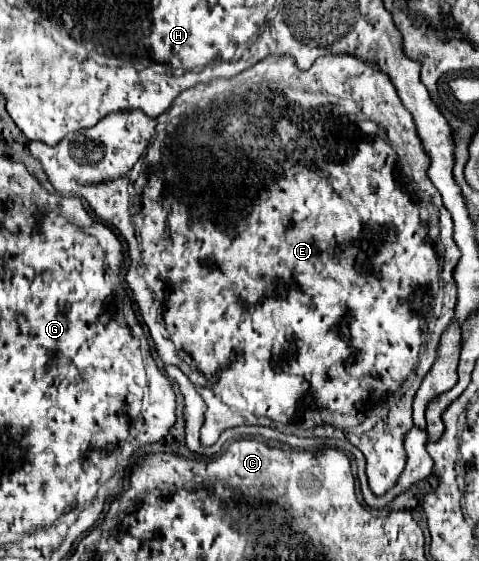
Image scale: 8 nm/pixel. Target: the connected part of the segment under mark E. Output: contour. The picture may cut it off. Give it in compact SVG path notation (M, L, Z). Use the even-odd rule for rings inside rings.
M325 55L325 57L321 57L321 59L317 59L317 61L315 61L315 63L313 63L313 67L311 67L311 69L309 69L309 71L307 71L307 73L303 73L303 79L305 79L305 85L309 85L309 87L319 87L319 89L321 89L321 91L305 91L305 89L303 89L303 87L301 87L301 85L297 85L297 79L295 79L295 77L293 77L293 79L291 79L291 59L289 59L289 57L267 57L267 59L265 59L265 61L263 61L263 63L257 63L257 65L255 65L255 67L251 67L251 69L247 69L247 71L243 71L243 73L239 73L239 75L237 75L237 77L233 77L233 79L221 79L221 105L197 105L197 87L193 87L193 89L187 89L187 91L185 91L185 101L177 101L177 99L175 99L175 101L173 101L173 105L171 105L171 109L169 109L169 111L165 111L165 113L163 113L163 115L161 115L161 117L159 117L159 119L151 119L151 117L147 117L147 115L145 115L145 113L141 113L141 111L125 111L125 113L111 113L111 115L109 115L109 117L103 117L103 119L101 119L101 121L99 121L99 123L97 123L97 125L95 125L95 127L91 127L91 129L83 129L83 131L81 131L81 133L69 133L69 135L67 135L67 137L65 137L65 139L61 139L61 141L59 141L59 143L57 143L57 145L55 145L55 147L49 147L49 145L45 145L45 143L41 143L41 141L31 141L31 145L29 145L29 149L31 149L31 155L33 155L33 157L37 157L37 159L39 159L39 161L41 161L41 163L43 163L43 169L45 169L45 173L47 173L47 177L49 177L49 181L51 181L51 185L53 185L53 187L55 187L55 194L51 194L51 195L61 195L61 197L75 197L75 199L79 199L79 201L81 201L81 205L83 205L83 207L85 207L85 211L87 211L87 213L89 213L89 215L91 215L91 217L93 217L93 219L97 219L97 218L96 218L96 217L94 217L94 216L93 216L93 215L97 215L97 217L101 217L101 219L103 219L103 221L107 221L107 223L111 223L111 225L115 225L115 227L117 227L117 229L119 229L119 233L121 233L121 235L123 235L123 237L125 237L125 241L127 241L127 243L129 243L129 257L131 257L131 265L129 265L129 273L127 273L127 285L129 285L129 287L131 287L131 291L133 291L133 297L135 297L135 301L137 301L137 305L139 305L139 311L141 311L141 315L143 315L143 319L145 319L145 323L147 323L147 327L149 327L149 335L151 335L151 337L153 337L153 341L155 341L155 345L157 345L157 353L159 353L159 351L161 351L161 353L159 353L159 357L161 357L161 359L163 359L163 353L165 353L165 351L163 351L163 343L165 343L165 341L163 341L163 335L167 335L167 333L169 333L169 339L171 339L171 341L173 341L173 343L171 343L171 347L175 347L175 365L177 365L177 366L179 366L179 365L181 365L181 361L183 361L183 362L184 362L184 363L185 363L185 365L181 365L181 370L182 370L182 371L183 371L183 372L184 372L184 373L185 373L185 374L186 374L186 375L187 375L187 376L188 376L188 377L189 377L189 379L190 379L190 380L191 380L191 382L192 382L192 383L193 383L193 384L194 384L194 386L195 386L195 389L197 389L197 391L199 391L199 395L201 395L201 397L203 397L203 401L205 401L205 405L207 405L207 413L205 413L205 423L203 423L203 427L201 427L201 443L203 443L203 445L205 445L205 447L209 447L209 445L213 445L213 443L215 443L215 441L217 441L217 439L219 439L219 435L221 435L221 431L225 431L225 429L227 429L227 427L237 427L237 425L245 425L245 421L249 421L249 423L257 423L257 421L255 421L255 417L267 417L267 419L271 419L271 421L273 421L273 423L275 423L275 425L281 425L281 431L283 431L283 433L293 433L293 429L297 429L297 435L299 435L299 437L317 437L317 435L319 435L319 437L339 437L339 439L343 439L343 437L345 437L345 439L347 439L347 441L351 441L351 443L353 443L353 445L355 445L355 447L357 447L357 449L361 449L361 453L363 453L363 455L365 455L365 459L367 459L367 477L369 477L369 487L371 487L371 491L373 491L373 493L375 493L375 495L377 495L377 497L381 497L381 495L385 495L385 491L387 491L387 489L391 489L391 487L393 487L393 485L395 485L395 481L397 481L397 477L399 477L399 475L401 475L401 471L403 471L403 469L405 469L405 449L403 449L403 437L405 437L405 433L407 433L407 431L409 431L409 429L411 429L411 427L413 427L413 421L411 421L411 403L413 403L413 397L415 397L415 391L417 391L417 387L419 387L419 383L421 383L421 381L423 381L423 377L425 377L425 375L427 375L427 373L429 373L429 369L431 369L431 365L433 365L433 363L434 363L434 362L435 362L435 359L437 359L437 349L435 349L435 351L433 351L433 355L431 355L431 357L433 357L433 359L431 359L431 361L429 361L429 357L425 357L425 361L421 361L421 365L419 365L419 367L417 367L417 363L419 363L419 353L421 353L421 347L423 347L423 345L425 345L425 333L427 333L427 315L429 315L429 313L431 313L431 309L433 309L433 305L435 305L435 293L437 293L437 289L439 289L439 257L437 257L437 249L435 249L435 241L437 241L437 235L439 235L439 229L437 229L437 225L431 225L431 221L429 221L429 217L427 217L427 215L425 215L425 213L423 213L423 207L421 207L421 203L419 203L419 201L417 201L417 199L415 199L415 197L413 197L413 195L409 195L409 193L407 193L407 191L405 191L405 189L401 189L401 187L399 187L399 185L397 185L397 183L395 183L395 177L393 177L393 173L395 173L395 161L397 161L397 155L395 155L395 151L393 151L393 149L391 149L391 145L389 145L389 143L387 143L387 141L385 141L385 139L381 139L381 137L379 137L379 127L383 127L383 129L385 129L385 133L387 133L387 137L389 137L389 141L391 141L391 143L399 143L399 145L403 145L403 149L405 149L405 153L407 153L407 161L409 161L409 165L411 165L411 169L413 169L413 179L415 179L415 181L417 181L417 185L419 185L419 189L421 189L421 191L423 191L423 197L425 197L425 199L427 199L427 201L431 201L431 203L433 203L433 205L435 205L435 207L437 207L437 209L439 209L439 221L441 221L441 245L443 245L443 249L445 249L445 265L449 265L449 277L453 277L453 269L455 269L455 265L457 265L457 261L459 261L459 257L461 257L461 251L459 251L459 247L457 247L457 245L455 245L455 241L453 241L453 237L451 237L451 235L453 235L453 223L451 223L451 215L449 215L449 211L447 211L447 209L445 209L445 207L443 207L443 201L441 201L441 195L439 195L439 193L437 193L437 189L435 189L435 187L433 187L433 183L431 183L431 181L429 181L429 177L427 177L427 169L429 169L429 157L427 157L427 153L425 153L425 149L423 149L423 145L421 145L421 139L419 139L419 137L417 137L417 127L415 127L415 125L413 125L413 117L411 117L411 113L409 113L409 111L407 111L407 109L405 109L405 107L403 107L403 103L401 103L401 99L399 99L399 95L397 95L397 91L395 91L395 87L393 87L393 83L391 83L391 81L389 81L389 77L387 77L387 75L385 75L385 73L379 73L379 71L377 71L377 69L375 69L375 67L373 67L373 65L369 65L369 63L367 63L367 65L365 65L365 63L363 63L363 61L359 61L359 59L355 59L355 57L353 57L353 55ZM299 97L301 97L301 103L299 103L299 101L297 101L297 111L295 111L295 113L289 113L289 105L291 105L291 103L289 103L289 101L293 101L293 99L299 99ZM339 99L353 99L353 101L355 101L355 103L357 103L357 105L359 105L359 109L361 109L361 111L363 111L363 115L365 115L365 117L373 117L373 121L375 121L375 123L377 123L377 125L379 125L379 127L377 127L377 125L375 125L375 123L373 123L373 121L369 121L369 119L365 119L365 117L361 117L361 115L359 115L359 113L357 113L357 115L355 115L355 113L349 113L349 111L347 111L347 109L345 109L345 107L343 107L343 105L341 105L341 101L339 101ZM153 133L155 133L155 135L161 135L161 133L165 133L165 135L167 135L167 139L161 139L161 137L157 137L157 147L159 147L159 151L161 151L161 157L157 157L157 159L153 159L153 161L149 161L149 165L147 165L147 166L141 166L141 164L142 164L142 162L144 162L144 161L142 161L142 158L144 158L144 157L145 157L145 156L146 156L146 153L147 153L147 147L149 147L149 141L151 141L151 137L153 137L153 139L155 139L155 135L153 135ZM140 173L141 173L141 179L139 179L139 183L135 183L135 191L137 191L137 199L139 199L139 207L137 207L137 213L135 213L135 215L133 215L133 219L131 219L131 211L129 211L129 205L127 205L127 207L121 207L121 205L119 205L119 203L131 203L131 201L129 201L129 185L130 185L130 184L131 184L131 180L133 180L133 178L132 178L132 177L134 177L134 176L135 176L135 175L136 175L136 174L140 174ZM147 285L149 285L149 289L151 289L151 291L153 291L153 295L155 295L155 297L159 297L159 299L161 299L161 319L163 319L163 323L161 323L161 321L159 321L159 319L157 319L157 317L159 317L159 315L157 315L157 311L155 311L155 309L153 309L153 305L155 305L155 303L151 303L151 291L149 291L149 289L147 289ZM219 295L225 295L225 297L231 297L231 301L219 301ZM397 385L401 385L401 389L399 389L399 393L401 393L401 397L399 397L399 403L397 403L397 405L401 405L401 415L397 415L397 413L389 413L389 405L393 405L393 393L397 393Z

